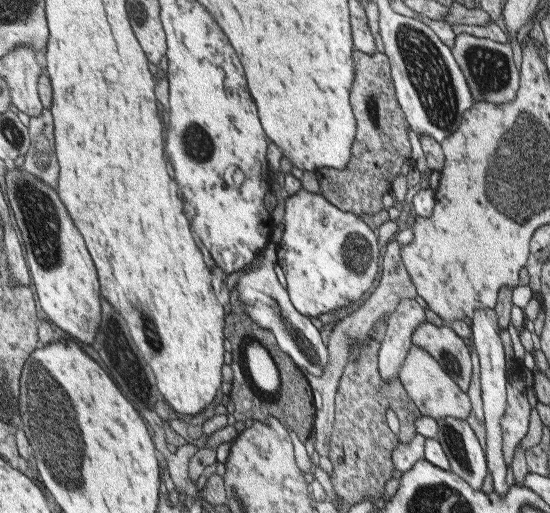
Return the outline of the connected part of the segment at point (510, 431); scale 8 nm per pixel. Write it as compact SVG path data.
M512 372L511 375L506 375L506 378L505 408L503 416L500 418L501 450L507 465L505 482L511 486L515 483L515 480L509 464L512 461L513 453L519 444L519 440L527 432L527 422L529 422L529 410L531 410L531 407L527 404L527 397L525 397L526 386L521 382L519 374Z

